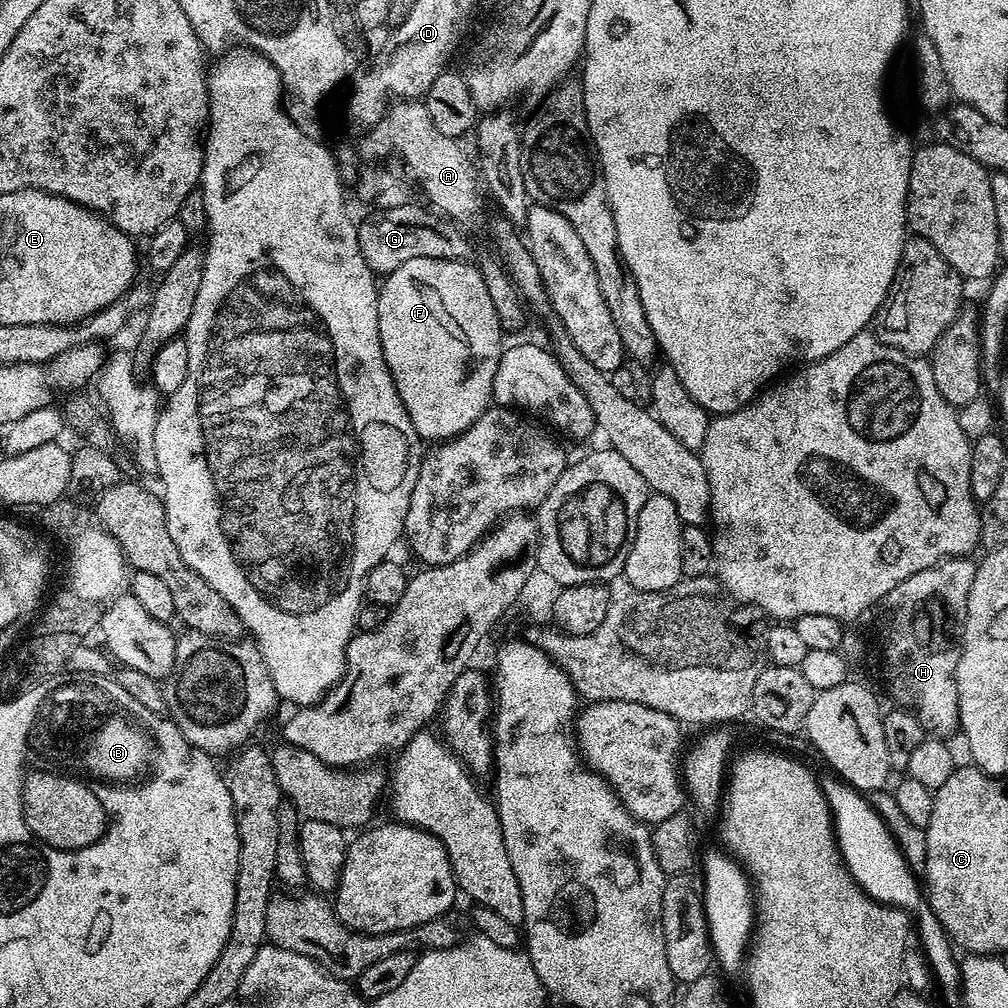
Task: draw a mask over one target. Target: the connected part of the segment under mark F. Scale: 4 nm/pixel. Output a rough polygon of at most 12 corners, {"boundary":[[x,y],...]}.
{"boundary":[[410,258],[376,297],[415,435],[493,399],[502,316],[479,267]]}

